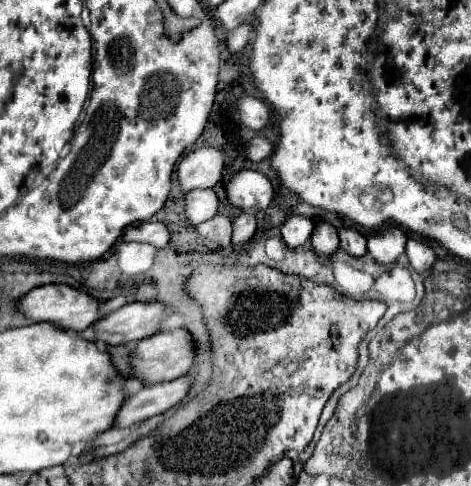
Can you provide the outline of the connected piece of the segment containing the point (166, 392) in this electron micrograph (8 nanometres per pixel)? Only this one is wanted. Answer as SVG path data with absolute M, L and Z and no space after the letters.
M188 376L176 378L172 382L144 386L140 392L126 396L124 404L120 406L112 428L128 428L136 422L152 418L156 414L164 414L168 408L176 406L192 388Z

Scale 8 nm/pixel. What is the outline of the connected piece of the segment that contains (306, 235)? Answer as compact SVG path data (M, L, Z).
M292 216L292 218L288 218L284 222L284 226L280 228L282 240L292 250L296 250L300 246L306 246L306 242L312 236L312 230L314 230L312 220L310 218L304 218L304 216Z

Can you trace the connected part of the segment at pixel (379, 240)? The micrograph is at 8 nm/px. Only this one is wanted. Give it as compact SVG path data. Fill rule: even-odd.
M396 226L384 232L376 232L368 238L368 254L378 264L392 264L404 252L406 240L406 234Z

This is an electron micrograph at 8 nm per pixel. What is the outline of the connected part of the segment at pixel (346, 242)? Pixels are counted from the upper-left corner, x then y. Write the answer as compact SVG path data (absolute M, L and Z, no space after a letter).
M342 228L342 230L338 230L338 236L340 236L340 248L344 252L348 252L350 256L360 258L366 254L366 238L358 230Z

